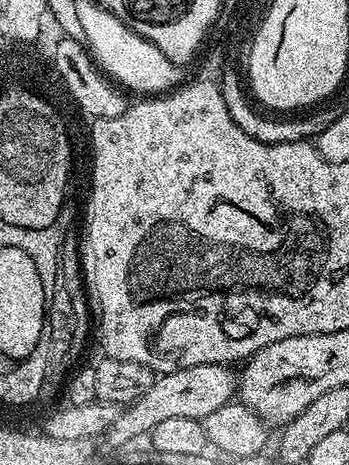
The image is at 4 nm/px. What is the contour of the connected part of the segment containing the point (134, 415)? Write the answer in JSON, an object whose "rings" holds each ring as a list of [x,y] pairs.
{"rings":[[[215,363],[214,365],[194,365],[190,369],[172,371],[168,375],[160,375],[141,399],[127,404],[120,416],[106,432],[106,440],[112,447],[124,447],[135,441],[139,435],[147,436],[158,425],[158,421],[166,421],[169,417],[190,417],[203,421],[214,409],[222,409],[222,405],[233,402],[238,391],[238,375],[231,366]]]}

